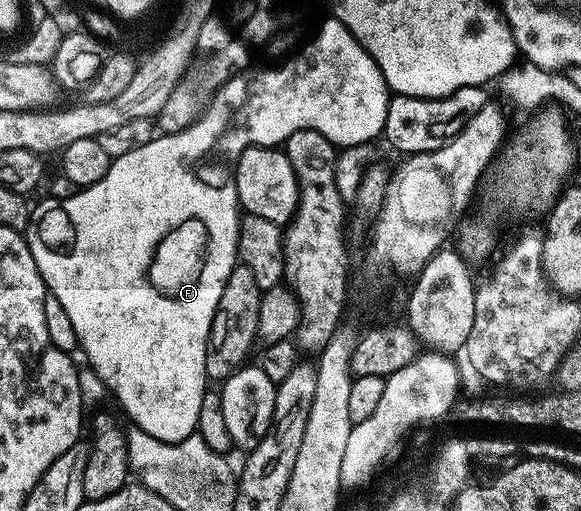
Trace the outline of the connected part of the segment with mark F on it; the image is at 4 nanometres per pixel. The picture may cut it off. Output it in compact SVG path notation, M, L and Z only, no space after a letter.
M327 19L317 26L316 33L309 40L302 41L293 52L286 53L280 64L272 64L269 68L252 68L241 76L232 74L226 83L217 89L200 117L180 133L157 135L150 142L146 142L146 146L138 146L138 150L130 150L130 154L115 157L102 182L94 182L94 186L79 189L73 197L66 197L65 200L44 198L40 205L37 203L33 207L32 220L26 229L26 239L30 254L34 254L38 274L42 274L44 279L45 289L54 298L58 298L58 302L62 302L62 310L66 310L66 315L70 317L70 326L74 326L79 351L88 355L87 363L96 371L105 389L111 395L112 392L116 395L117 402L124 407L125 414L132 419L131 423L135 427L141 428L162 443L182 443L187 436L196 432L198 410L202 410L202 398L210 388L206 374L208 335L212 329L214 314L218 310L218 302L222 298L222 290L226 286L226 278L230 278L238 263L242 209L236 189L236 160L247 148L274 148L283 145L290 138L290 134L303 128L326 134L326 138L330 138L330 142L340 148L367 144L383 133L390 89L384 81L382 70L378 70L368 51L357 42L354 34L350 34L350 30L346 30L346 26L342 26L340 20Z

